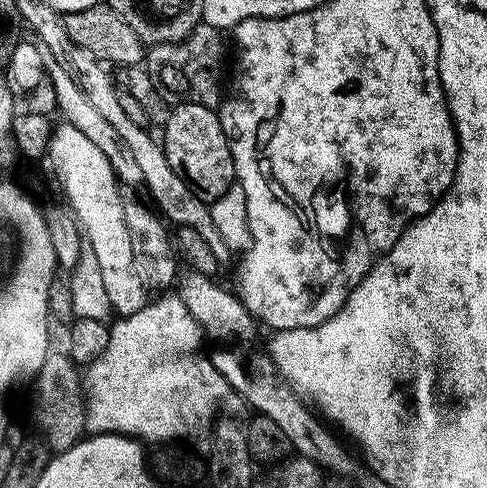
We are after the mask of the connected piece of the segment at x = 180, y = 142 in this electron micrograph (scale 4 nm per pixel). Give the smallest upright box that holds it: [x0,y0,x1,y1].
[161,101,236,203]

